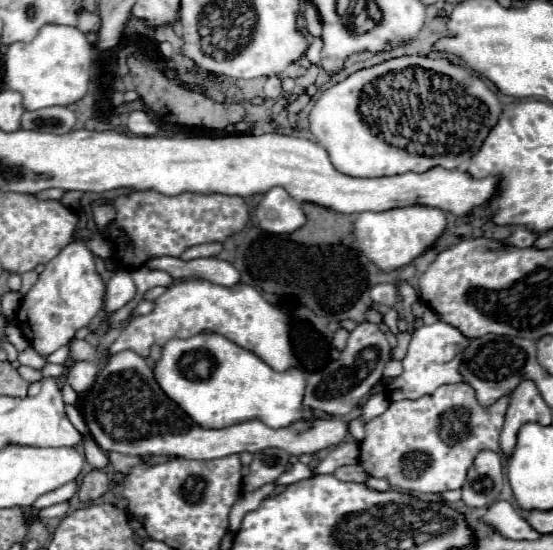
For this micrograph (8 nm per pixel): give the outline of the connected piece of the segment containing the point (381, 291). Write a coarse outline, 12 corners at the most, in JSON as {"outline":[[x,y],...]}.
{"outline":[[389,283],[375,285],[373,303],[395,307],[397,287]]}

